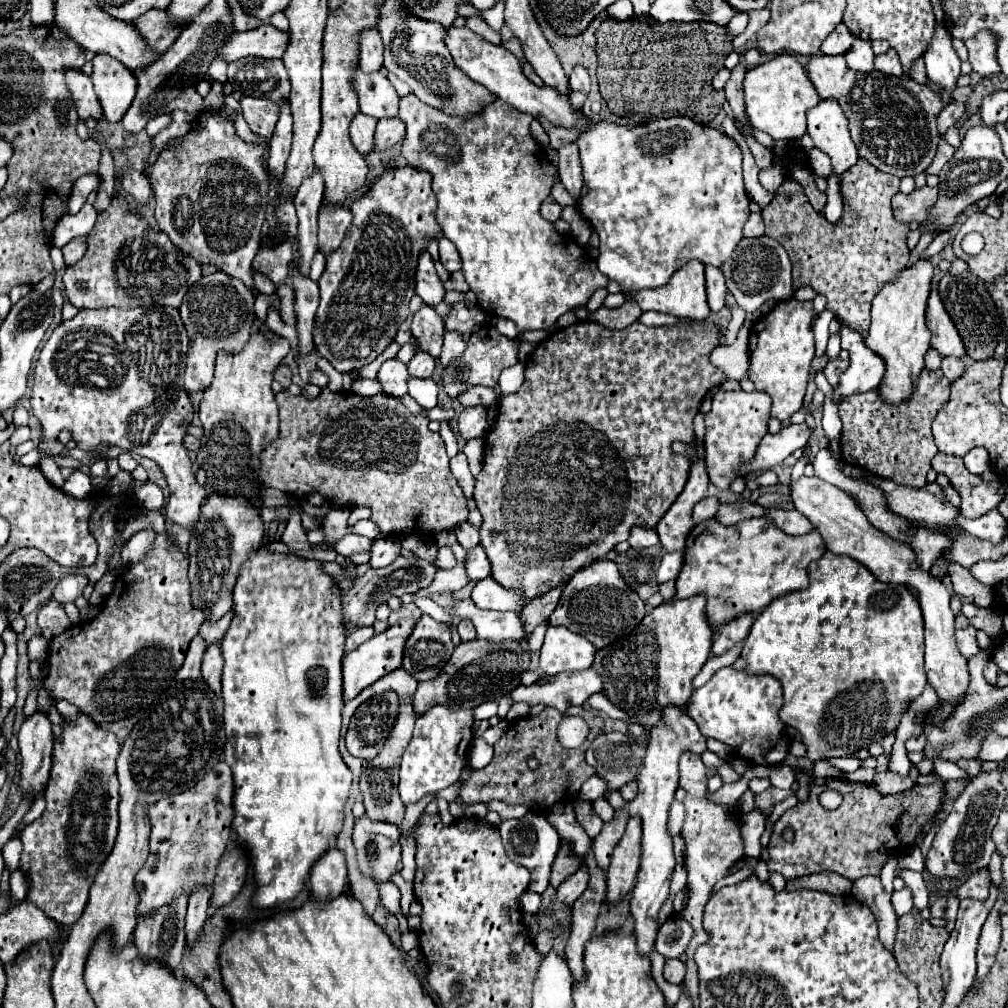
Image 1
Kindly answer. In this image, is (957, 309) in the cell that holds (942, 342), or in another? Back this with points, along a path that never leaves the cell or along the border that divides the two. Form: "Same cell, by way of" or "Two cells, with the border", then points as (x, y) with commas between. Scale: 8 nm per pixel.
Two cells, with the border (938, 283), (941, 300), (963, 341), (967, 360)

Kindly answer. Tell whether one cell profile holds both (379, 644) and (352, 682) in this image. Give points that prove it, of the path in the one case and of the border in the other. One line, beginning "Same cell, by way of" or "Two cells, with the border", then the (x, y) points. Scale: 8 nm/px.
Same cell, by way of (354, 671)

